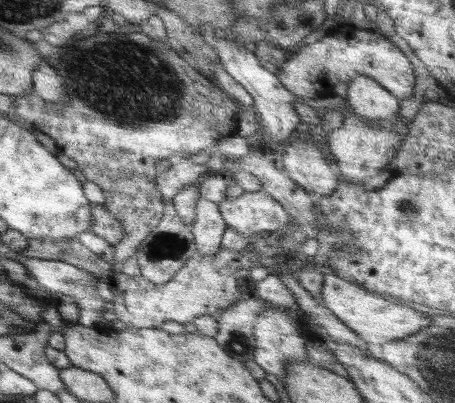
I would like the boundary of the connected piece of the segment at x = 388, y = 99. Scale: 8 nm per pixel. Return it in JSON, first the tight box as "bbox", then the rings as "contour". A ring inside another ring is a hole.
{"bbox":[347,75,400,125],"contour":[[[365,75],[355,77],[348,83],[347,92],[347,101],[351,106],[351,113],[362,117],[370,125],[383,120],[393,119],[399,113],[400,100],[371,77],[366,77]]]}

